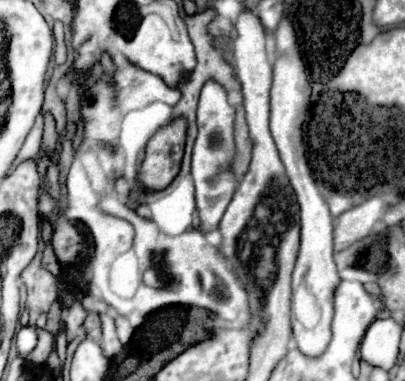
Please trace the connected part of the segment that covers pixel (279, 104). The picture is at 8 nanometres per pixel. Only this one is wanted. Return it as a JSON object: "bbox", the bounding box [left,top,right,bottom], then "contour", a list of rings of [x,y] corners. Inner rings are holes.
{"bbox":[270,16,340,358],"contour":[[[286,16],[280,20],[274,32],[274,38],[276,38],[276,56],[274,56],[274,82],[270,92],[270,108],[272,108],[270,130],[300,206],[300,252],[292,274],[292,314],[290,314],[292,334],[298,350],[304,356],[318,358],[324,354],[324,348],[328,348],[328,340],[332,338],[330,322],[334,316],[334,290],[340,282],[340,276],[334,264],[332,214],[314,184],[314,178],[310,174],[310,168],[304,156],[302,124],[310,108],[310,84],[308,84],[306,68],[296,48],[296,34]]]}

